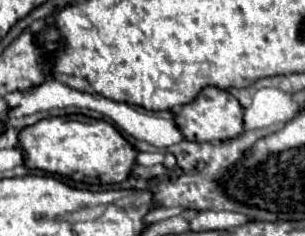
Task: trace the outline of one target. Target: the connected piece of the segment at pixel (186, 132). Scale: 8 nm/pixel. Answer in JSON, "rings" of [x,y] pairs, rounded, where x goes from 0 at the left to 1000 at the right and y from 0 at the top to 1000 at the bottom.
{"rings":[[[669,369],[636,428],[597,445],[570,487],[570,513],[616,597],[748,597],[793,564],[793,453],[767,403],[715,369]]]}

